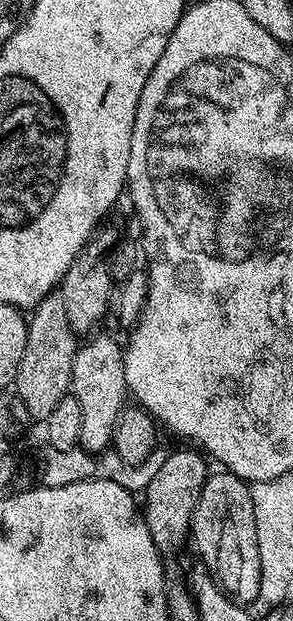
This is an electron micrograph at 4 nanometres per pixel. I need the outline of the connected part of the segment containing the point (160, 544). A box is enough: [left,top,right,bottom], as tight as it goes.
[141,450,209,557]

